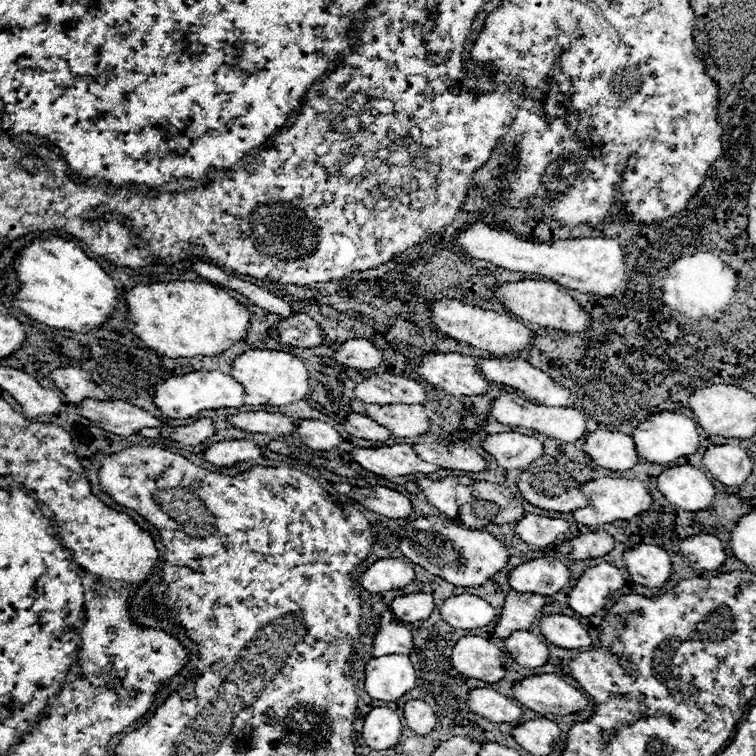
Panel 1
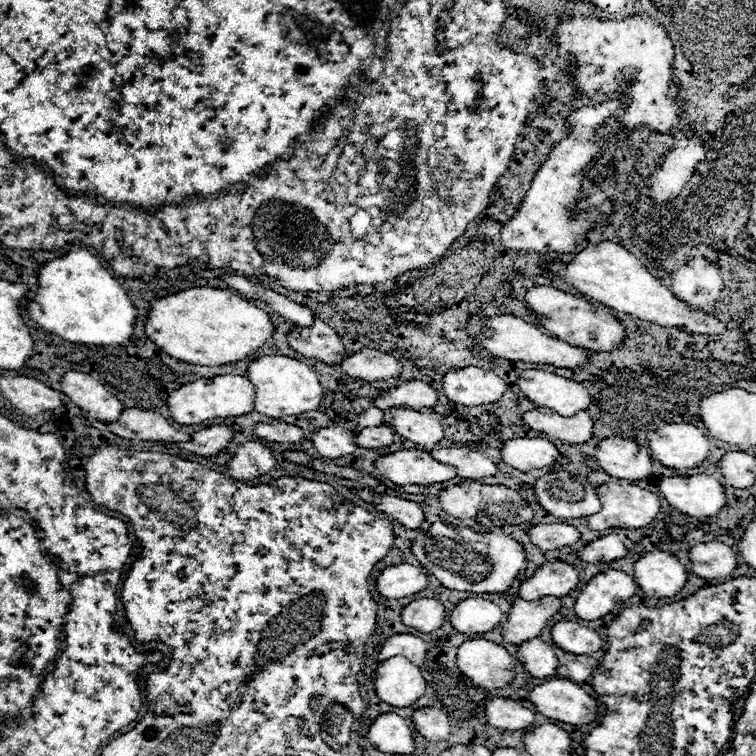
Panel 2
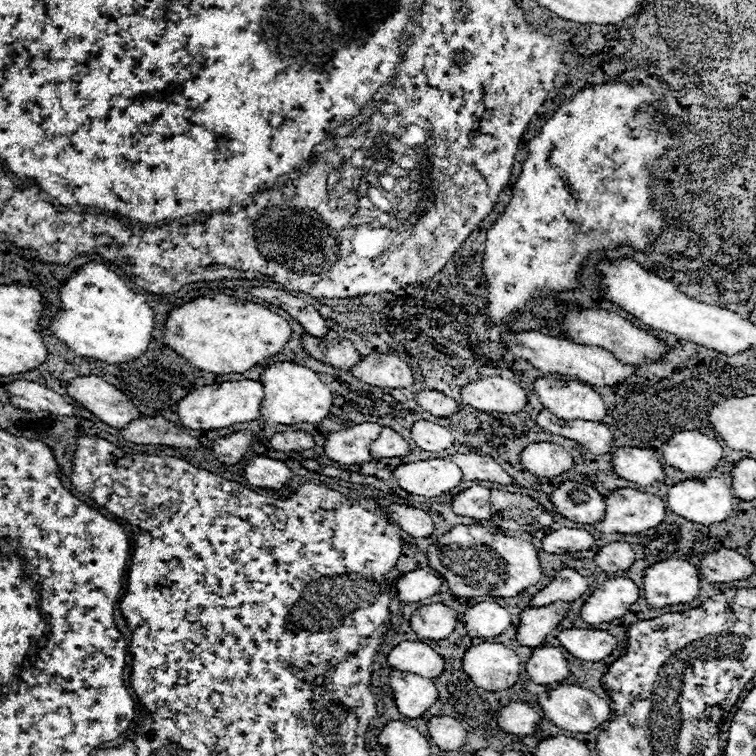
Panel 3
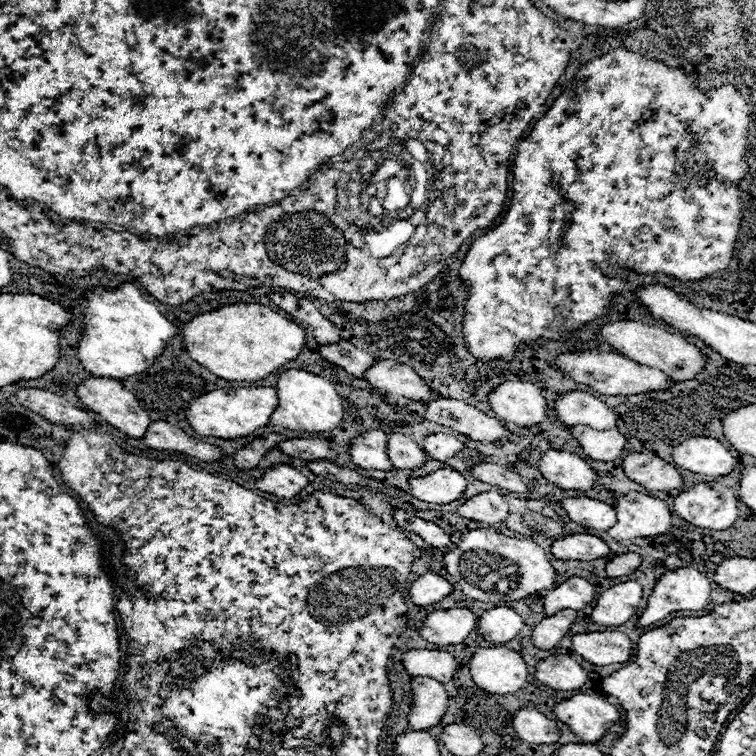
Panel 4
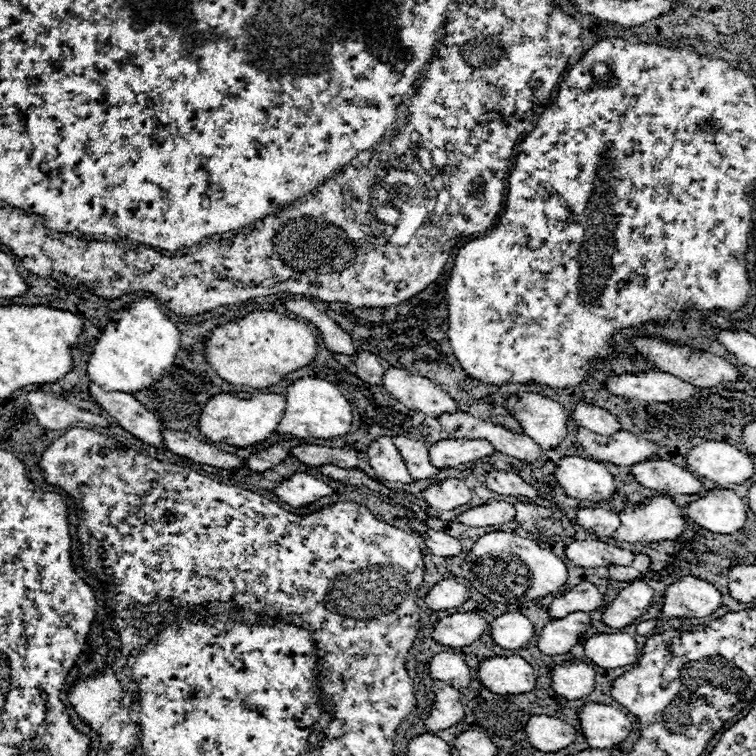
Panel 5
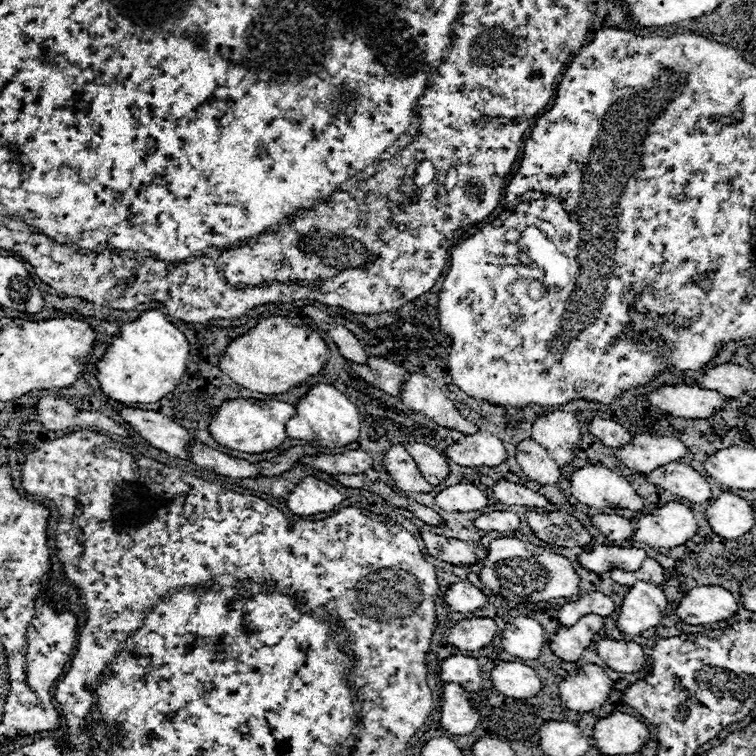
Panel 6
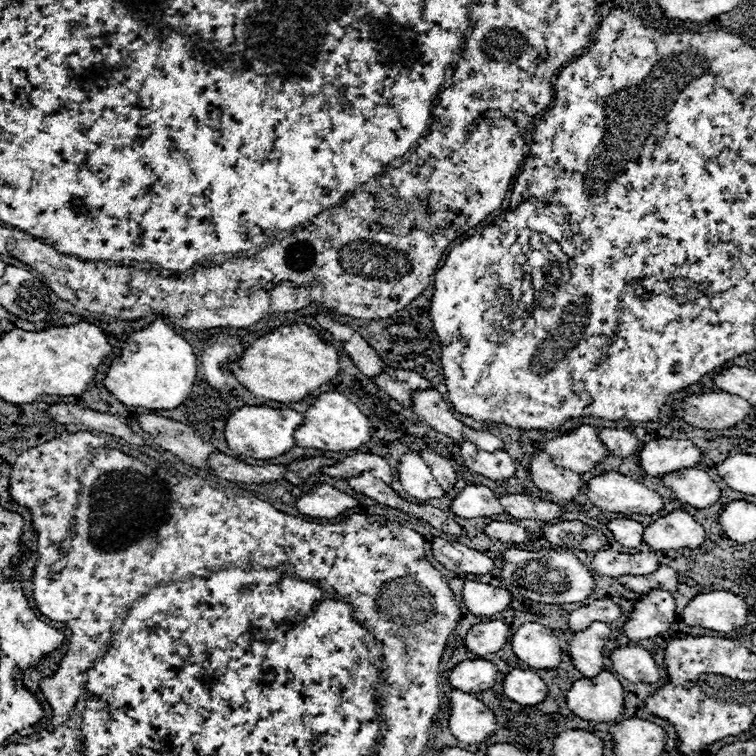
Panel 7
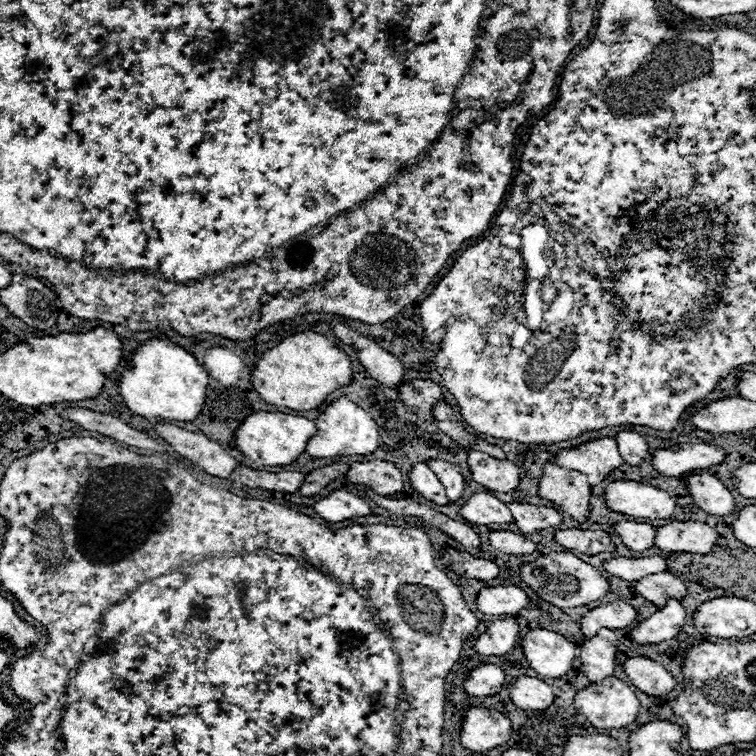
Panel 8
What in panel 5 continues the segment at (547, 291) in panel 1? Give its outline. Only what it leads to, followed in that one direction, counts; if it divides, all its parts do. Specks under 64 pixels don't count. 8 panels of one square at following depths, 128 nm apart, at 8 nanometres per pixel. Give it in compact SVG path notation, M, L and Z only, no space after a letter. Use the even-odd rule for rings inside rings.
M634 338L632 344L638 348L638 352L644 358L654 362L658 370L670 372L670 374L678 376L680 380L684 380L688 384L694 384L694 386L700 386L700 388L714 388L714 386L724 384L724 382L742 380L742 372L734 364L726 362L724 358L706 354L706 352L694 352L688 346L676 346L676 344L672 344L668 340L662 340L662 338Z

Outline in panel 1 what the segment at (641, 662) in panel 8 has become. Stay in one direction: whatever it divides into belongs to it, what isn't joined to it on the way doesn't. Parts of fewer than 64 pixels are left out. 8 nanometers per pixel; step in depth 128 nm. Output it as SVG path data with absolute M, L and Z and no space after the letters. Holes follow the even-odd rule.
M562 614L544 616L540 620L540 632L548 642L556 644L558 648L578 650L592 646L590 634L584 630L584 626L578 620L570 616L562 616Z

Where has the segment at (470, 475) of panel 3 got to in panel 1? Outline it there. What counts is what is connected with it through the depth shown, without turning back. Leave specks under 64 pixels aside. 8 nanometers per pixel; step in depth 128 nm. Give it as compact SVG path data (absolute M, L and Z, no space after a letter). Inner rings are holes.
M416 444L416 452L430 464L462 470L462 472L484 472L488 462L476 454L472 448L462 446L442 446L442 444Z

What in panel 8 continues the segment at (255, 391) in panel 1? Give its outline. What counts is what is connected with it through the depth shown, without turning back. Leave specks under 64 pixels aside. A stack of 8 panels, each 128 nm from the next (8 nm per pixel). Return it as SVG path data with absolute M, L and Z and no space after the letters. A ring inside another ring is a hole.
M338 398L330 406L324 408L324 412L316 418L316 436L310 438L306 452L312 458L336 458L336 456L368 456L378 448L378 424L372 420L372 416L350 402L348 398Z

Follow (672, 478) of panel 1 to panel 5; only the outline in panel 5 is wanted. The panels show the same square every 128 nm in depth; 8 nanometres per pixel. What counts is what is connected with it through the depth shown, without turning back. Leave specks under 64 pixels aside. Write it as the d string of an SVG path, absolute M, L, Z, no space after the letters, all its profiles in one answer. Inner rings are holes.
M714 488L688 504L684 508L684 516L714 534L732 534L744 528L748 506L736 492Z

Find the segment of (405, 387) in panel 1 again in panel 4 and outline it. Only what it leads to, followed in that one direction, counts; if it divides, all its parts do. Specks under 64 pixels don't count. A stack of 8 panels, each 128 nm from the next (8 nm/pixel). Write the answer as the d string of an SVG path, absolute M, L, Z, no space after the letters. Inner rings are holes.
M454 398L430 402L426 406L426 418L430 422L448 426L458 434L466 434L468 438L480 442L496 442L500 438L508 438L510 442L516 442L520 438L516 432L510 432L506 426L502 426L502 422L498 422L496 418L490 418L480 410Z

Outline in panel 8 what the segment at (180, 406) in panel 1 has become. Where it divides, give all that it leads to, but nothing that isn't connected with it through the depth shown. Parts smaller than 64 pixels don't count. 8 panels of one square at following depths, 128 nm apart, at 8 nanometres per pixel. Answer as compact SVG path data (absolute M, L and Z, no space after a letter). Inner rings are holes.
M256 412L244 420L244 424L236 430L236 446L248 456L252 462L262 466L288 466L300 454L306 452L308 440L316 434L314 420L282 414L282 412Z

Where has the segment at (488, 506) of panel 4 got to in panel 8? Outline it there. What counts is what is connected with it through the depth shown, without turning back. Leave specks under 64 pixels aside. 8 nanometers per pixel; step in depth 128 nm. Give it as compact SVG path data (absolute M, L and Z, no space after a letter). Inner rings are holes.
M508 530L492 532L492 534L490 534L490 544L492 544L492 548L498 550L500 554L526 556L526 554L534 554L534 552L536 552L536 544L534 544L532 540L524 538L522 534L508 532Z

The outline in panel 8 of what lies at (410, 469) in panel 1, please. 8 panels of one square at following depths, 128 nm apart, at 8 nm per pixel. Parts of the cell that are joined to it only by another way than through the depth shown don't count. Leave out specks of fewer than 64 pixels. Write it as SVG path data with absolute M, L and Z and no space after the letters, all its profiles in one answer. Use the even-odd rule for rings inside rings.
M484 492L484 494L474 494L464 508L460 510L460 514L470 522L470 524L478 524L478 526L488 526L488 524L510 524L514 522L508 506L504 502L500 502L498 498L494 498L492 494Z

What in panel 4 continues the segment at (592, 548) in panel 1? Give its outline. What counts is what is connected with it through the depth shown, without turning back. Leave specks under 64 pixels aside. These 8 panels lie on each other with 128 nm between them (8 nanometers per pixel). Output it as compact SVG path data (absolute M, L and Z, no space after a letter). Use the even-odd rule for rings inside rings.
M626 552L626 554L620 554L620 556L612 556L612 558L606 562L606 574L608 574L610 578L628 576L628 574L636 572L640 564L642 564L642 558L640 558L640 554L636 554L636 552Z

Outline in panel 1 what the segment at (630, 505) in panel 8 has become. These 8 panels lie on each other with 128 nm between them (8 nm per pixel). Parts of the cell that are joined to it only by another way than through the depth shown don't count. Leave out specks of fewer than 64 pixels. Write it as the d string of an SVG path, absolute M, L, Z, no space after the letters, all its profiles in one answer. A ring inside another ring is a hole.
M518 432L488 434L482 446L498 460L498 466L506 470L526 470L534 460L544 456L544 444L538 438Z

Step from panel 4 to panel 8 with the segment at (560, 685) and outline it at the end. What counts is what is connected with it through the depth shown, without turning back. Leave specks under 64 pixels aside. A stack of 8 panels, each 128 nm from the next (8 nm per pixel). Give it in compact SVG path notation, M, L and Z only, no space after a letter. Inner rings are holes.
M614 676L580 690L574 698L574 706L592 726L616 730L630 726L640 712L640 702L634 690Z

